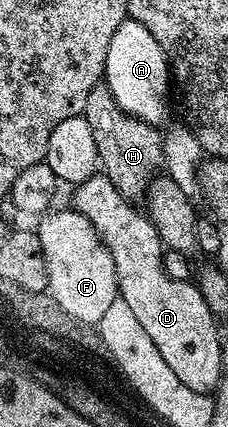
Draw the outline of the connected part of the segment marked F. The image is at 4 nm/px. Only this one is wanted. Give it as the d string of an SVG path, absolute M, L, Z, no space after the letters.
M72 209L57 210L50 210L40 216L36 224L45 251L52 257L61 255L61 267L52 265L47 269L47 274L52 276L50 289L56 291L57 299L64 304L64 311L70 314L73 320L84 325L100 324L103 313L107 313L111 303L119 297L117 266L111 253L106 251L99 233L91 225L91 221L83 217L83 213Z

